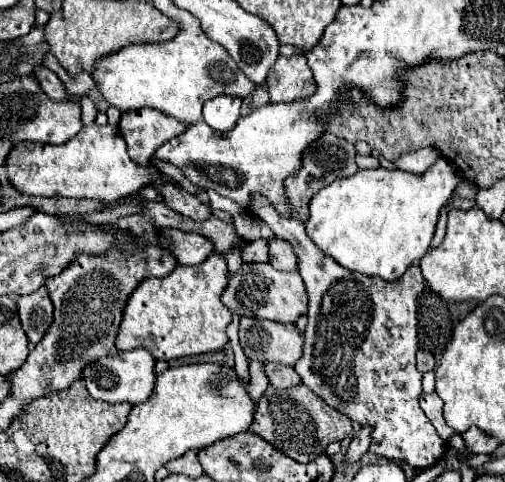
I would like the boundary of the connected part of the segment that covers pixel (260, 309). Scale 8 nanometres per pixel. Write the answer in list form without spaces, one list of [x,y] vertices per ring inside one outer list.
[[[242,264],[240,270],[228,278],[222,302],[238,316],[266,318],[280,324],[294,324],[308,310],[308,294],[300,274],[278,272],[270,264]]]

